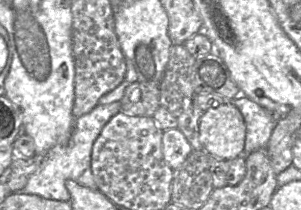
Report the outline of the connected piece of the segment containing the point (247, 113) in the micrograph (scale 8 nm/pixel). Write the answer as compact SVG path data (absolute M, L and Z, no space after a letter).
M239 95L233 100L226 101L230 101L239 109L245 122L244 157L258 149L267 149L278 118L245 95Z

